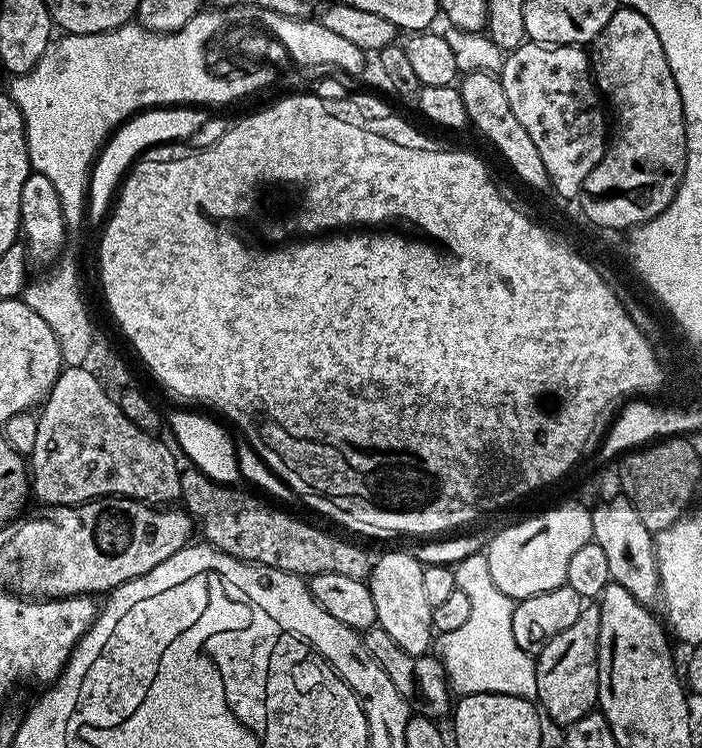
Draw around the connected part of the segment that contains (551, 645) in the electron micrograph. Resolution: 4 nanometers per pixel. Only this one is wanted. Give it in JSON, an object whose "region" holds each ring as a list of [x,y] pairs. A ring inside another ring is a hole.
{"region":[[[589,603],[562,634],[554,634],[535,657],[539,707],[556,724],[567,726],[578,722],[598,704],[598,630],[602,626],[599,603]]]}

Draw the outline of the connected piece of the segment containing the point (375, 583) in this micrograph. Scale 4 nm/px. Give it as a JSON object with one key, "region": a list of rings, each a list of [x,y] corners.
{"region":[[[388,552],[373,563],[371,574],[366,583],[374,600],[377,625],[390,634],[390,638],[397,642],[399,648],[406,650],[408,654],[415,656],[425,655],[431,648],[432,636],[434,637],[433,610],[428,602],[424,589],[424,569],[423,563],[419,563],[412,555],[406,552]]]}

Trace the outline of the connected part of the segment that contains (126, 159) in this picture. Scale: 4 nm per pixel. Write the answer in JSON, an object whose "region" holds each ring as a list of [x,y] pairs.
{"region":[[[166,106],[145,109],[126,120],[105,141],[89,175],[88,218],[101,223],[111,209],[118,187],[133,164],[152,146],[192,137],[206,122],[203,109],[194,106]]]}

